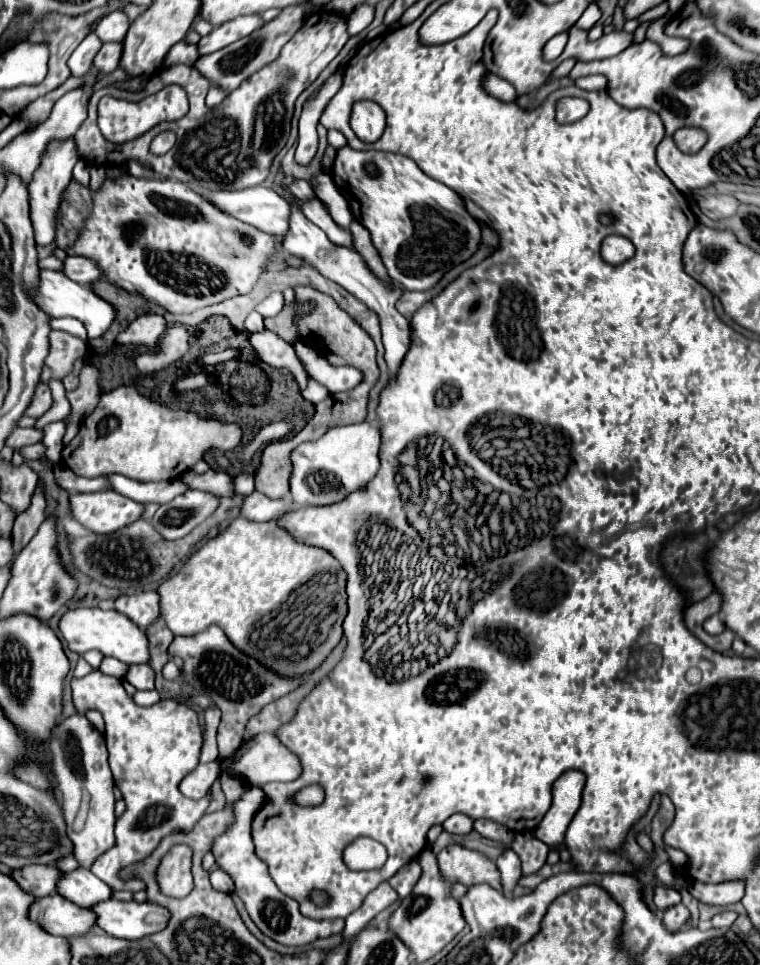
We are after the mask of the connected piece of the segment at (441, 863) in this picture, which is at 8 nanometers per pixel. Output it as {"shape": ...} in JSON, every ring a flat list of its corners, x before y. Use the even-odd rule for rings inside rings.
{"shape":[[458,844,446,846,438,856,438,868,444,880,460,882,460,884,478,884,490,882,492,888,502,890,500,872,496,872,496,864,472,850,466,850]]}

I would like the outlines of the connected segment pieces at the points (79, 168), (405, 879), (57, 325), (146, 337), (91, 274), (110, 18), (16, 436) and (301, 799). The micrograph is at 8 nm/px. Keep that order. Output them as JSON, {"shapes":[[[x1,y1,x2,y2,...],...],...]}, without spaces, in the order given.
{"shapes":[[[78,160,78,164,74,166,74,178,84,186,90,184,90,164,86,160]],[[412,860,404,868,400,868,388,882,398,892,398,896,404,898,404,896,408,896,412,892,412,888,420,880,420,876,422,876,421,867,416,860]],[[50,318,50,328,54,330,62,330,62,332,68,332,72,336,78,336,82,338,84,342,88,342,88,336,86,336,86,328,82,326,82,322,78,322,76,318]],[[142,314,134,322,130,322,128,328,118,334,116,340,120,344,134,344,134,346,144,344,148,348,156,348,164,330,166,330,166,320,162,316]],[[68,256,68,258,64,260,62,272,64,272,70,280,74,280,74,282,78,282,78,284,82,284,82,286,90,286,92,282,96,282,96,280,102,276,102,274,100,274,100,268,98,268,92,260,80,258,80,256]],[[114,10,98,22,94,32,102,42,122,42,128,28,130,28,128,16,122,10]],[[14,428,8,438,4,440,6,446,18,450,20,446,26,446,26,444,36,444,42,440,42,432,40,430,34,430,34,428]],[[310,786,310,788,304,788,302,792,296,794,296,802,298,804,320,804,322,802,322,788,320,786]]]}

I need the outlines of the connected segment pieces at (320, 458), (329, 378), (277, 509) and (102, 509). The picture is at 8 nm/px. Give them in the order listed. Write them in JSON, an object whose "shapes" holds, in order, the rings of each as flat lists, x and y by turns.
{"shapes":[[[366,422,354,426,336,426,330,428,322,438,314,442,304,442,290,454,290,496,296,506,306,504,334,504,350,492,368,484,378,468,378,450,380,450,380,432,376,426]],[[296,340,294,350,296,350,296,356,300,358,300,362,304,364,308,376,312,380,316,380,318,384,322,384,324,388,328,388,330,394,354,388,362,380,362,372,358,372,352,366,332,366,324,358,324,352,318,346,314,346,312,342]],[[254,492,244,498,240,506,240,516,254,522,268,522,282,516,282,512,288,512,290,508,292,506,286,500,272,500,260,492]],[[114,490,70,496,72,516,96,534,110,534,118,528,124,528,126,524,132,524,142,516,142,510,142,504]]]}

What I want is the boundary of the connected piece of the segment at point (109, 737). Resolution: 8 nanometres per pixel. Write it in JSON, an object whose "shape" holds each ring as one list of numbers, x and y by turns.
{"shape":[[94,670,84,678,72,678,72,700,74,700,74,708,78,714,86,714,88,710,98,710,102,714,102,718,106,722,106,746,108,746,108,754,110,754,110,758,108,758,110,770,124,796,124,802,126,802,126,810,116,820,116,828,114,828,116,844,110,852,106,852,106,856,98,858,94,862,92,872,102,882,106,882,112,890,126,890,130,884,144,886,144,882,140,882,140,880,122,882,118,878,118,872,124,866,144,860,158,846,162,836,166,836,170,832,190,830,196,824,198,816,202,816,206,812,202,800,190,800,178,792,180,780,198,766,200,746,202,746,202,732,198,726,198,716,192,708,188,708,186,704,180,704,176,700,160,700,150,708,136,706,132,696,126,694,122,680,114,678,114,676,106,676,100,670]]}

